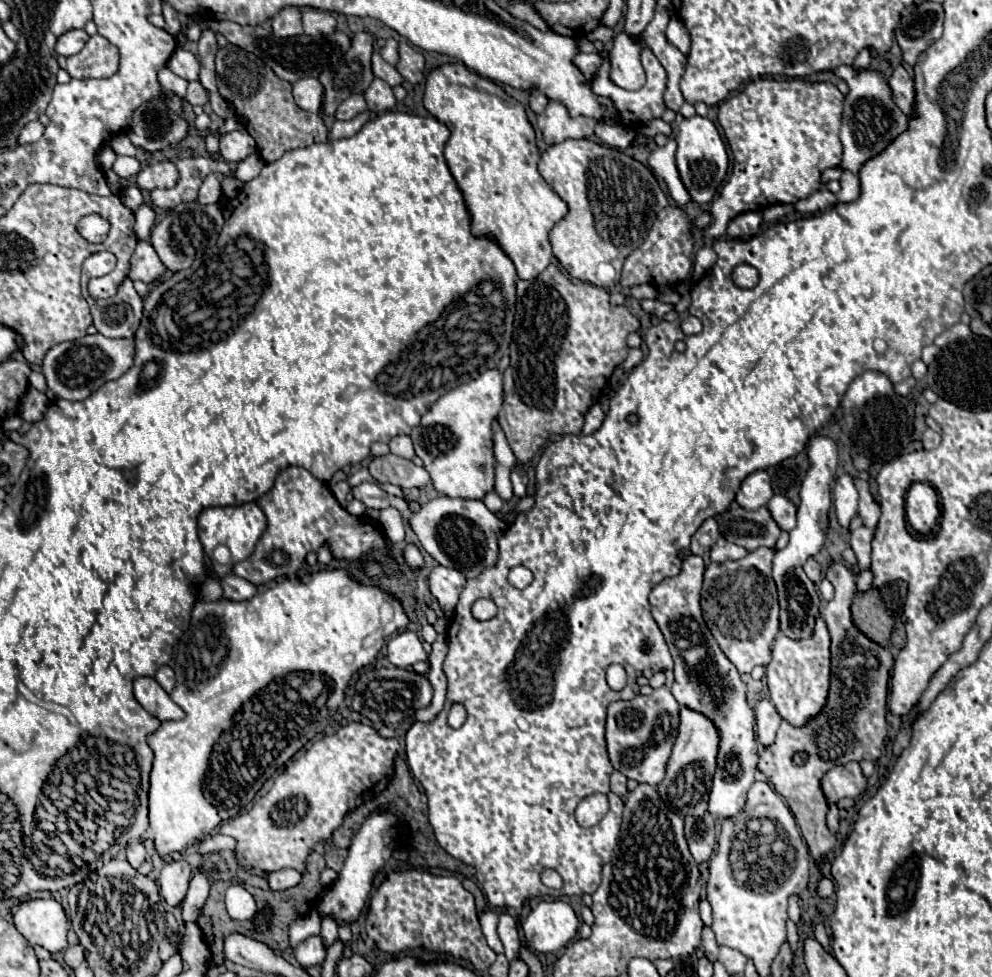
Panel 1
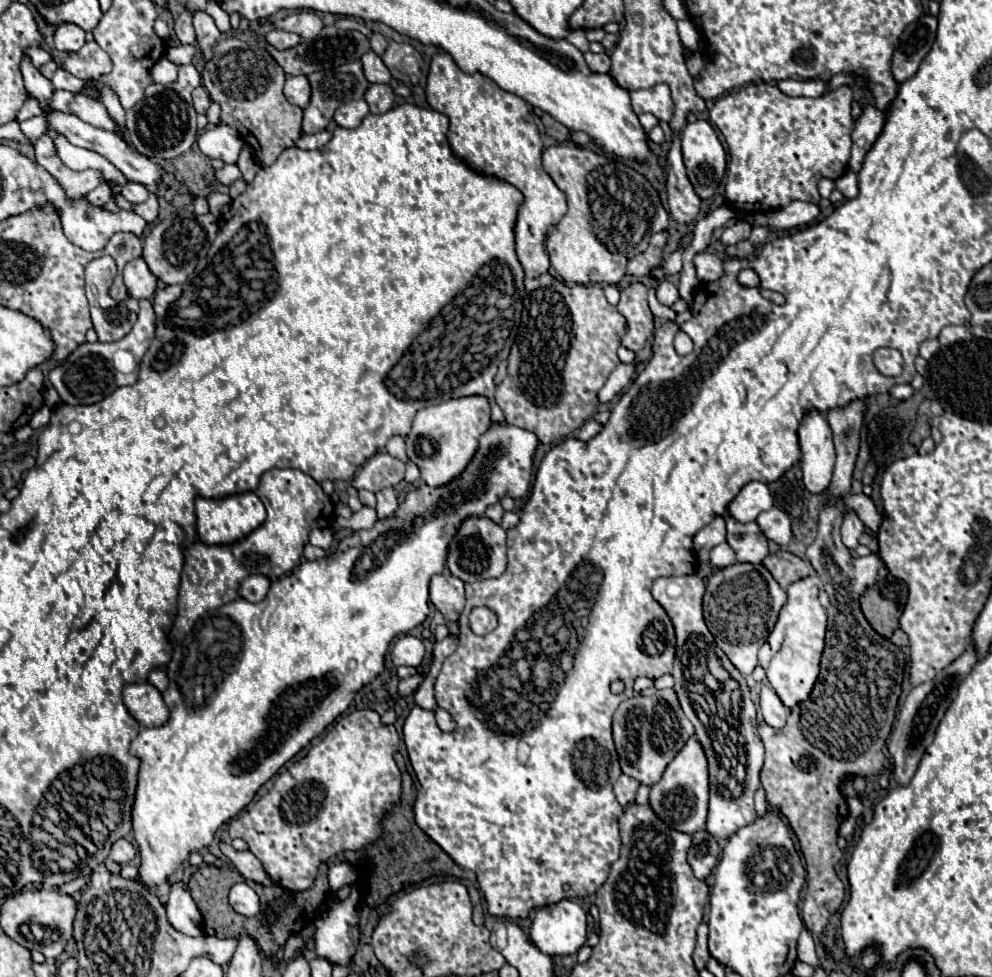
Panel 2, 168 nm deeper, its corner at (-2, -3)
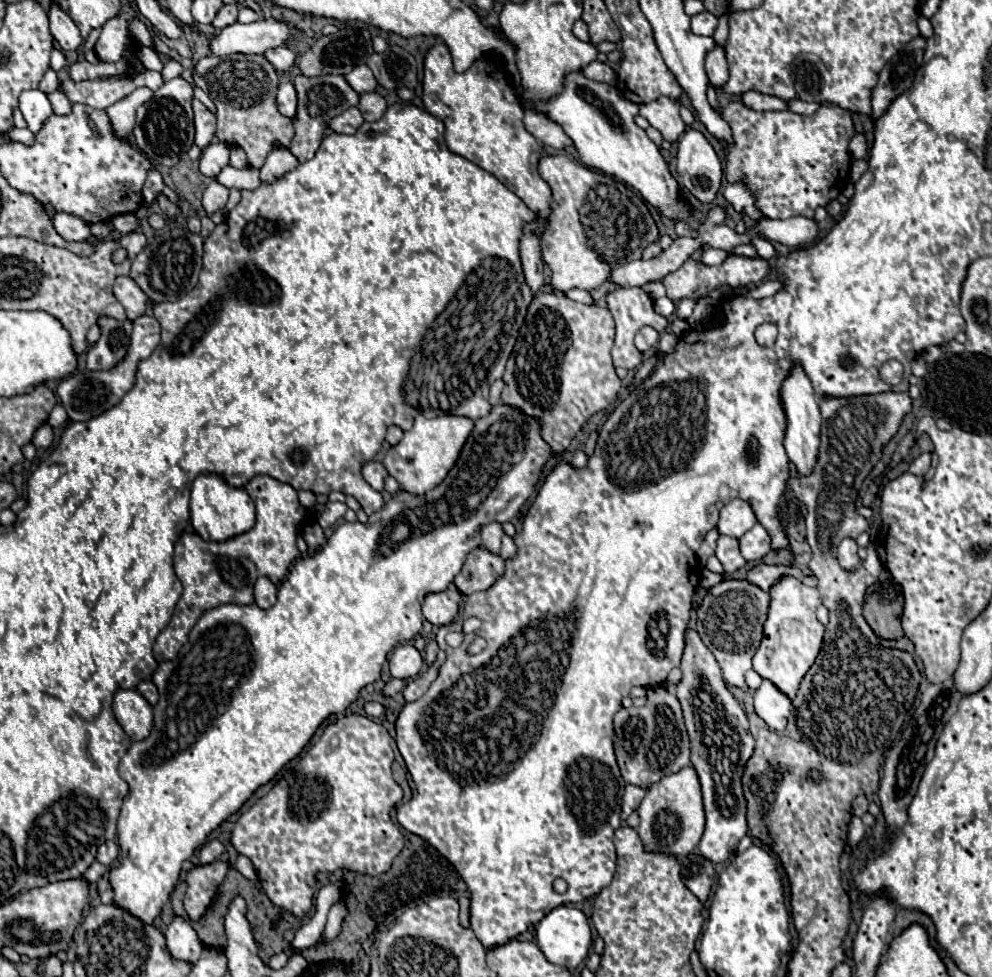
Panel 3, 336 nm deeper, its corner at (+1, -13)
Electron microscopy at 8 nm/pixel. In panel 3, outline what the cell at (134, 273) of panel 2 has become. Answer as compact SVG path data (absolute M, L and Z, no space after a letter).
M118 277L114 283L114 295L124 305L128 319L134 321L136 317L144 315L148 297L146 293L142 293L142 289L138 287L138 283L132 277Z

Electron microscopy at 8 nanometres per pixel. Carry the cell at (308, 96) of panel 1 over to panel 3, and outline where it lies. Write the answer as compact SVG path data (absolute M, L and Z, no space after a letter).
M284 81L280 83L278 87L278 111L286 117L294 117L296 115L296 107L298 107L298 95L296 95L296 89L294 89L294 83L292 81Z

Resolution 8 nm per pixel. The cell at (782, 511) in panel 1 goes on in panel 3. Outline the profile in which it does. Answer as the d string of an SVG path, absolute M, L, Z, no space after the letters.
M756 523L750 531L740 537L740 551L746 561L760 561L772 551L772 537L764 525Z

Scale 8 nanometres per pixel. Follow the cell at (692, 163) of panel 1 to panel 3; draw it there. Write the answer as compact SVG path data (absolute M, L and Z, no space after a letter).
M688 129L678 141L676 159L682 187L686 187L698 201L710 203L720 189L722 163L708 139L700 131Z

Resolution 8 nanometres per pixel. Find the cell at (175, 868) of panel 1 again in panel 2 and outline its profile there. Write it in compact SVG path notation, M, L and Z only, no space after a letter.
M181 883L171 885L169 901L165 907L167 907L167 919L177 931L181 931L183 935L189 935L189 937L203 935L201 913L197 911L187 887L183 887Z

